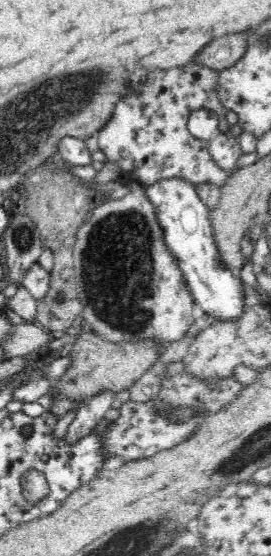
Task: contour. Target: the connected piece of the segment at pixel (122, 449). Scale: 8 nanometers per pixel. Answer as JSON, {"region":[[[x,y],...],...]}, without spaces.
{"region":[[[153,400],[147,402],[127,401],[117,404],[120,409],[120,417],[112,421],[112,425],[104,438],[104,448],[106,448],[106,458],[121,458],[125,462],[137,460],[137,458],[147,458],[159,450],[167,450],[181,440],[185,440],[197,426],[195,416],[191,420],[183,423],[173,423],[169,417],[153,413]]]}

